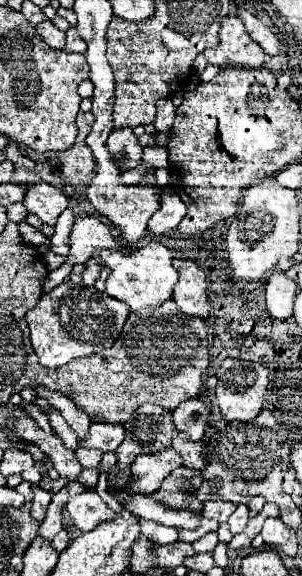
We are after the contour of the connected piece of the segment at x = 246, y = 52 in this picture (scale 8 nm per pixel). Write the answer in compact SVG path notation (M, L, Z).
M227 16L221 22L219 46L203 52L209 64L227 68L261 68L265 60L263 48L249 36L239 16Z

